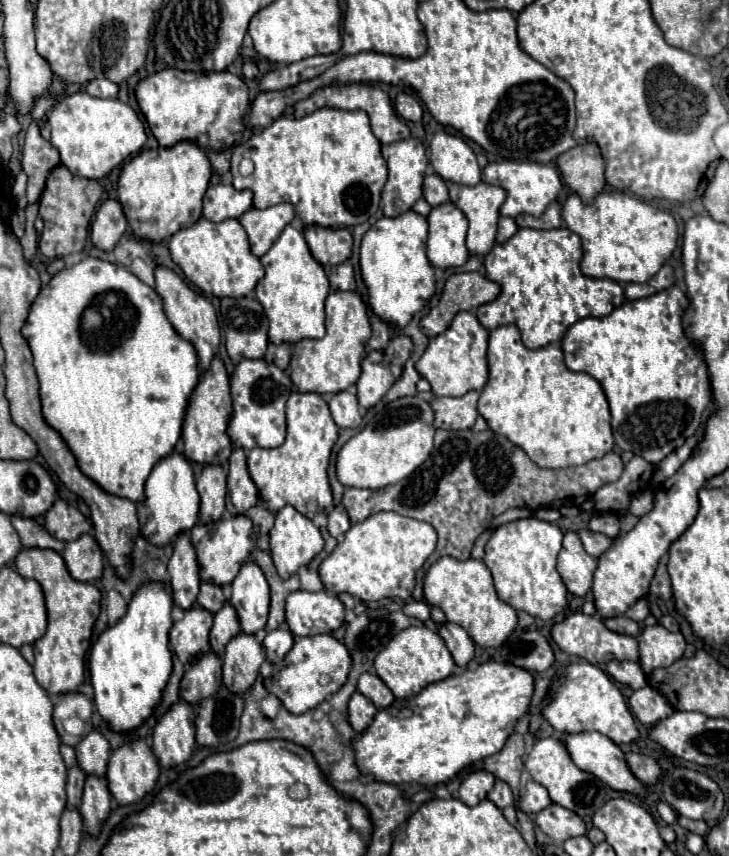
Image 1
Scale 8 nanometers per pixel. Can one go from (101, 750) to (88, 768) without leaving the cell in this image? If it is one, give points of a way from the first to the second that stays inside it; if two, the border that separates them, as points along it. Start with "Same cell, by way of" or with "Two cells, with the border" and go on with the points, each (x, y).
Same cell, by way of (95, 758)

